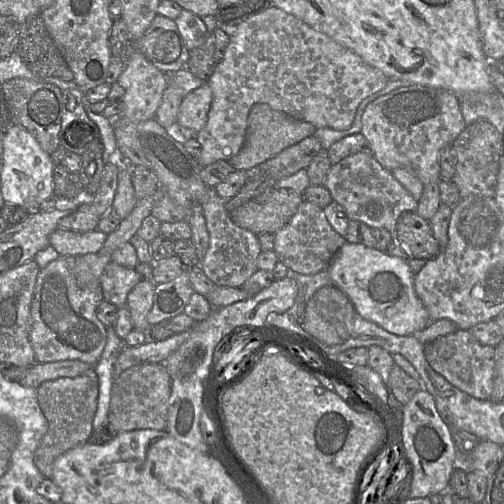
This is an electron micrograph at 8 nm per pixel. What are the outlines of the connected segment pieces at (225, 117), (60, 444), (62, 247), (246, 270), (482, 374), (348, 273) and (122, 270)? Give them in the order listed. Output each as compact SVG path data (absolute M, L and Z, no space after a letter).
M272 5L268 9L252 16L237 26L235 33L230 36L230 42L224 53L223 59L217 63L213 74L207 81L212 90L212 103L208 111L206 125L203 129L197 132L194 137L194 139L201 144L201 153L197 158L197 161L204 168L218 160L229 161L236 156L245 143L248 115L252 105L255 103L268 104L272 109L283 112L296 119L309 122L316 128L328 127L335 130L345 130L352 125L361 101L381 90L388 81L388 77L386 77L379 69L366 63L353 51L337 43L327 35L314 30L297 17Z
M91 368L82 375L43 382L37 388L39 406L48 421L48 430L34 453L34 463L45 478L52 477L55 459L88 441L98 405L98 377Z
M57 228L50 235L49 242L61 256L82 256L97 253L105 243L107 236L98 229L78 233Z
M209 189L208 198L202 203L202 211L209 233L209 247L199 266L204 274L218 286L241 288L257 269L257 259L261 253L258 236L237 226L230 218L225 201Z
M470 330L439 337L425 344L425 357L429 365L452 385L474 398L488 400L492 395L495 370L495 347L481 344Z
M346 242L332 259L328 274L364 319L400 336L417 335L430 324L429 314L414 288L409 263L363 244Z
M111 261L104 269L100 284L105 301L118 309L126 306L129 292L140 282L135 269Z

